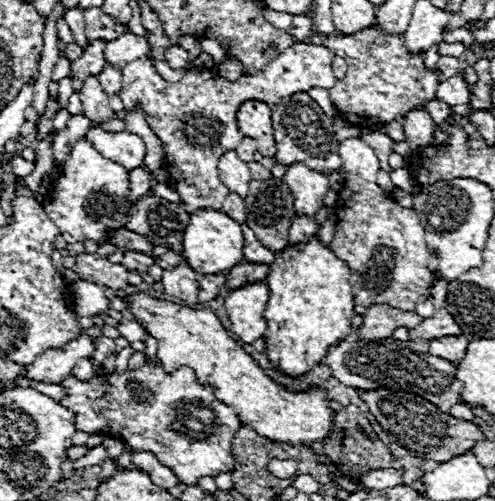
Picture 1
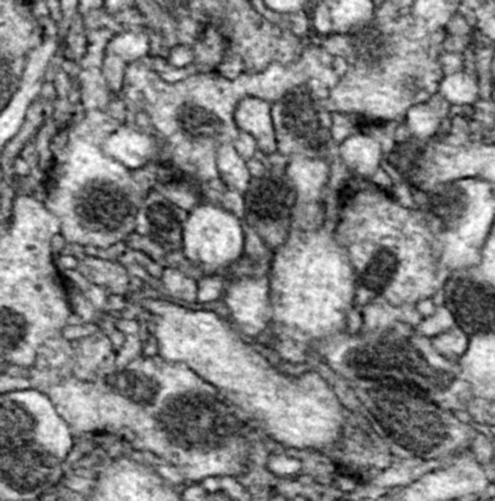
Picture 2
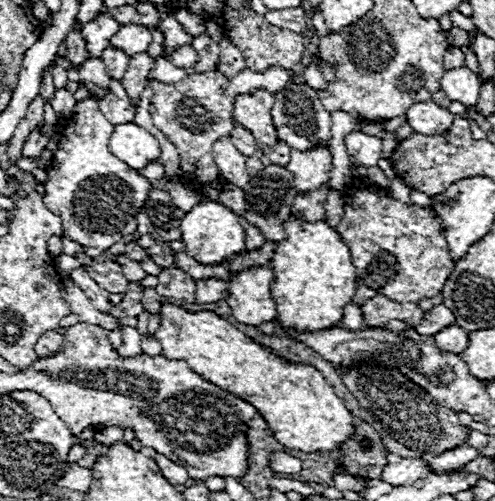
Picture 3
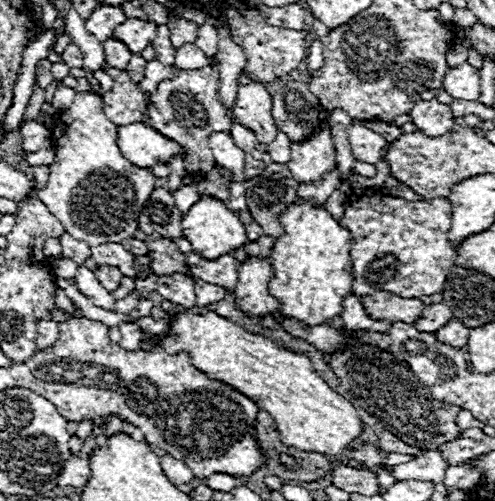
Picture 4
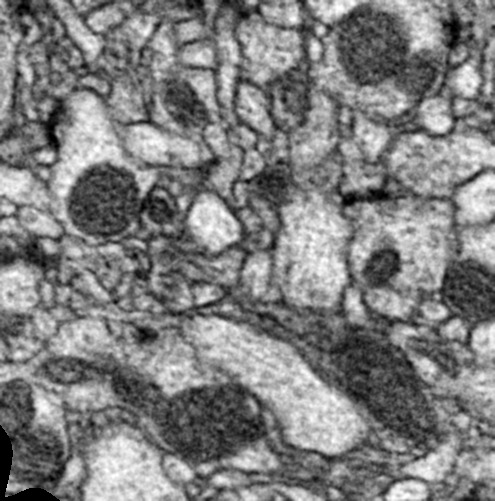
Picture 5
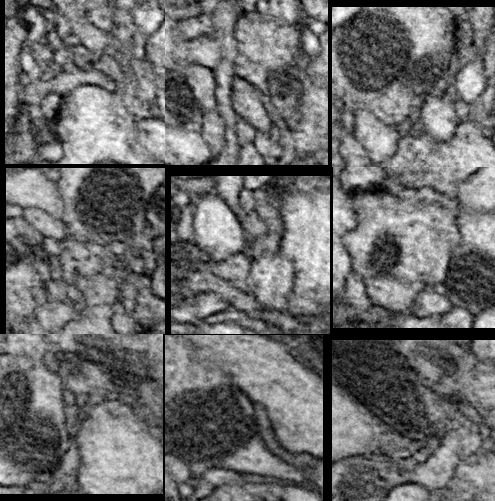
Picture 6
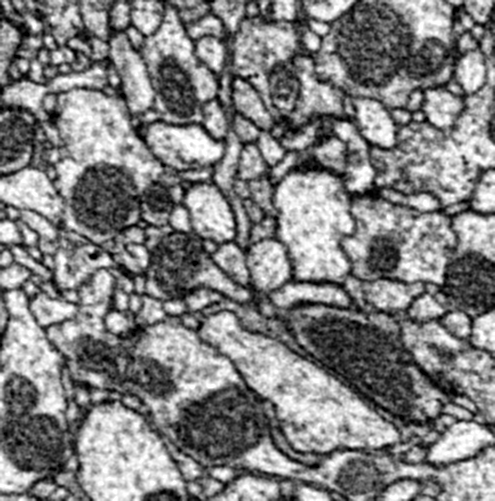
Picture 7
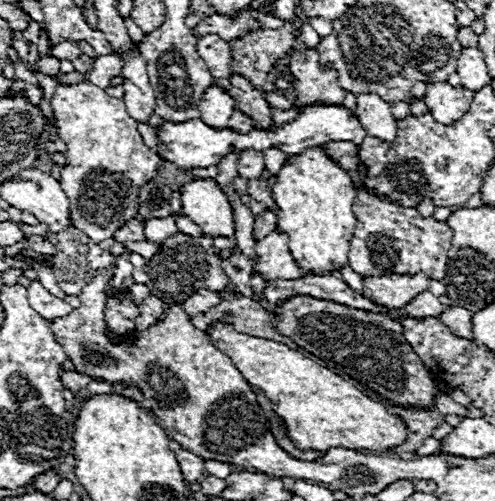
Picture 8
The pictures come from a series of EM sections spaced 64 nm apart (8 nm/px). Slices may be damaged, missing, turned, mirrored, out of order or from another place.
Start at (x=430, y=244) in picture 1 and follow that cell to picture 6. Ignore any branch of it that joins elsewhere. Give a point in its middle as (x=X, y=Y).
(x=492, y=189)

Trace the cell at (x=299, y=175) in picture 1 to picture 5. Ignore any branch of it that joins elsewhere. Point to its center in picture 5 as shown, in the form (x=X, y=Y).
(x=318, y=140)

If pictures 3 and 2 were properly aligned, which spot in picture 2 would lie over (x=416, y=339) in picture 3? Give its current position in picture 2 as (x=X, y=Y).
(x=416, y=339)

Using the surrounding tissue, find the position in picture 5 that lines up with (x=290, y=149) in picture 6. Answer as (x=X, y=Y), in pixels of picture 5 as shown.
(x=292, y=151)

